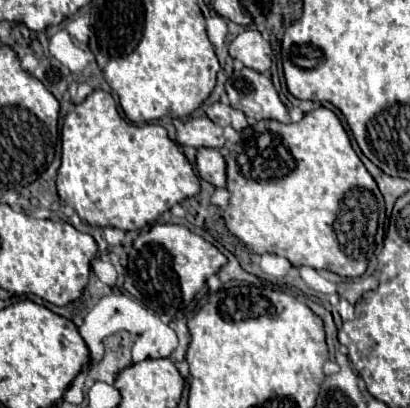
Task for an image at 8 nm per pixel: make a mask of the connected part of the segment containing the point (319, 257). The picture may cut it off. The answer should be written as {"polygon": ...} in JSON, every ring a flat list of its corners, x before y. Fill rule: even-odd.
{"polygon":[[318,107,310,113,304,115,304,119,300,123,280,123,280,121,254,121,250,127,246,127,242,131,242,141,234,145,234,149,230,151,230,155,226,157,226,173,228,173,228,191,230,191,230,203,222,213,222,219,226,221,226,229,238,237,242,243,246,243,246,247,250,247,254,253,262,255,262,253,274,253,280,257,286,257,294,267,314,267,314,269,326,269,332,273,338,273,342,277,360,277,366,271,368,259,374,255,376,243,376,231,378,231,378,209,382,205,382,193,378,191,376,181,372,179,372,175,366,171,366,167,362,165,360,157,354,153,348,133,344,131,340,119,326,107]]}

